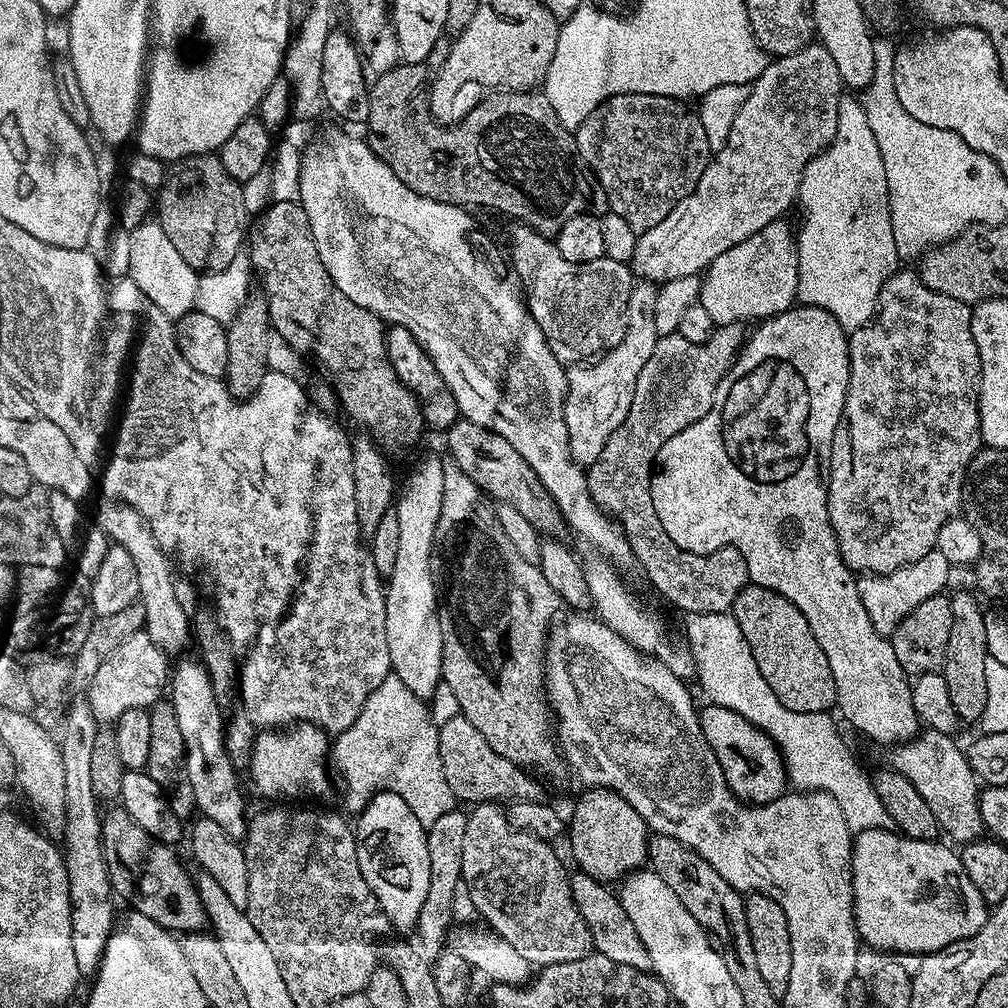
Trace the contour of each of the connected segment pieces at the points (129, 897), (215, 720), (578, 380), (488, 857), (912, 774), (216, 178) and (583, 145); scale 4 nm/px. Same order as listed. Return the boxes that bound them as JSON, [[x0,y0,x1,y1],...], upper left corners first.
[[101,806,206,934],[170,662,246,837],[564,282,658,466],[461,802,593,966],[890,731,985,846],[154,152,250,272],[575,94,714,234]]

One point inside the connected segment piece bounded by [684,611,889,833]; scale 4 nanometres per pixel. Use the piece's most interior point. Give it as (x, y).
(815, 758)

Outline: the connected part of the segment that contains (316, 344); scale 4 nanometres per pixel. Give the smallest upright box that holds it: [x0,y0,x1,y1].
[246,201,426,453]

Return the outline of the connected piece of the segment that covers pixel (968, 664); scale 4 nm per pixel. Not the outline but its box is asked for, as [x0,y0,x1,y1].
[942,592,990,721]

